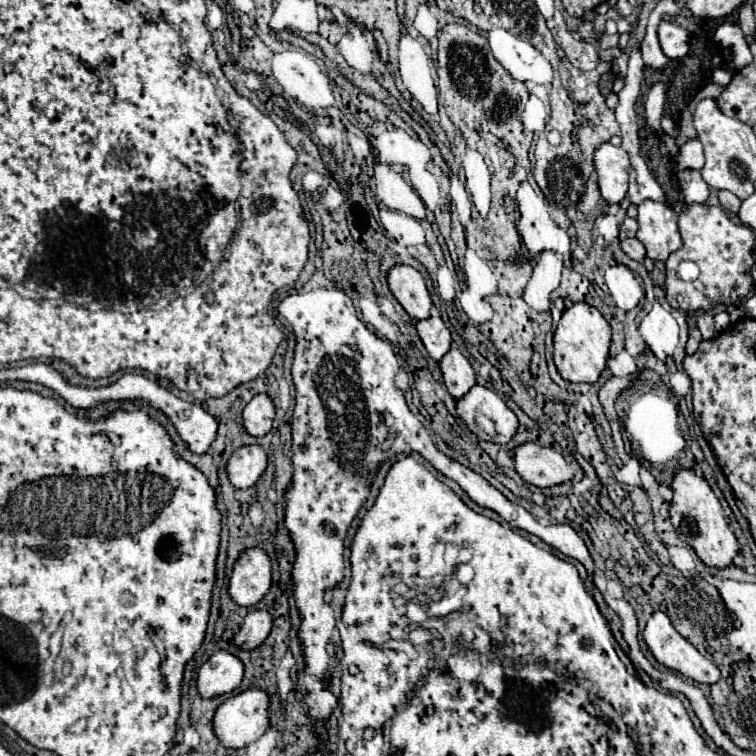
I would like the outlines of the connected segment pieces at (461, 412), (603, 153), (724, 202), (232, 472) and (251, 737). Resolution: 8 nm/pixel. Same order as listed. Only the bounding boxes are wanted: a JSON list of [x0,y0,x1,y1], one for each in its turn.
[[456,385,520,445],[594,143,630,203],[718,191,742,213],[228,445,268,489],[214,689,270,749]]

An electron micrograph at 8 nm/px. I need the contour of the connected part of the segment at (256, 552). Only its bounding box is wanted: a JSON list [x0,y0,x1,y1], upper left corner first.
[228,549,272,607]

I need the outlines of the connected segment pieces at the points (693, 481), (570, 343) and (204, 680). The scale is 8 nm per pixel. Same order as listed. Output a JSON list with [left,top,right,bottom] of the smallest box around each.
[[670,469,740,569],[554,303,610,383],[198,653,244,697]]

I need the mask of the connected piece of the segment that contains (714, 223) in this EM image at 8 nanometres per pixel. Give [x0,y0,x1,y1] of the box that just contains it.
[666,205,754,311]

